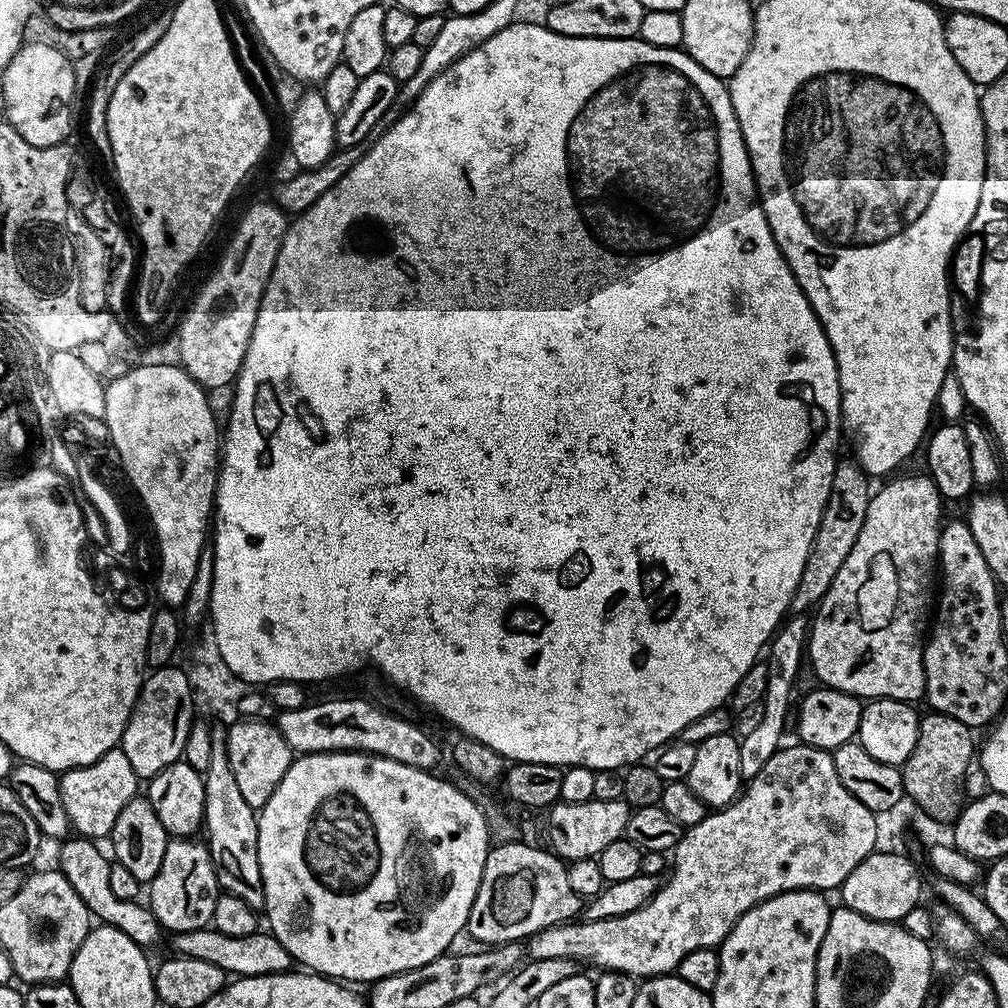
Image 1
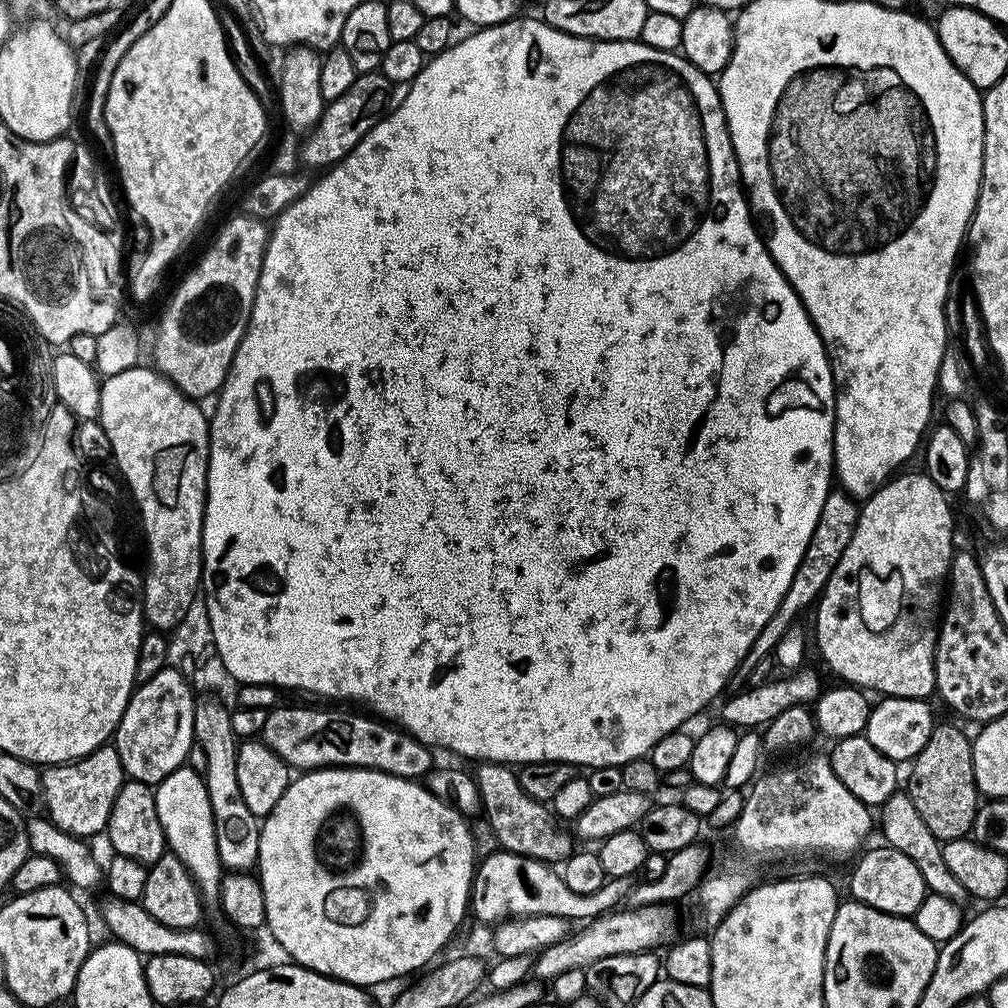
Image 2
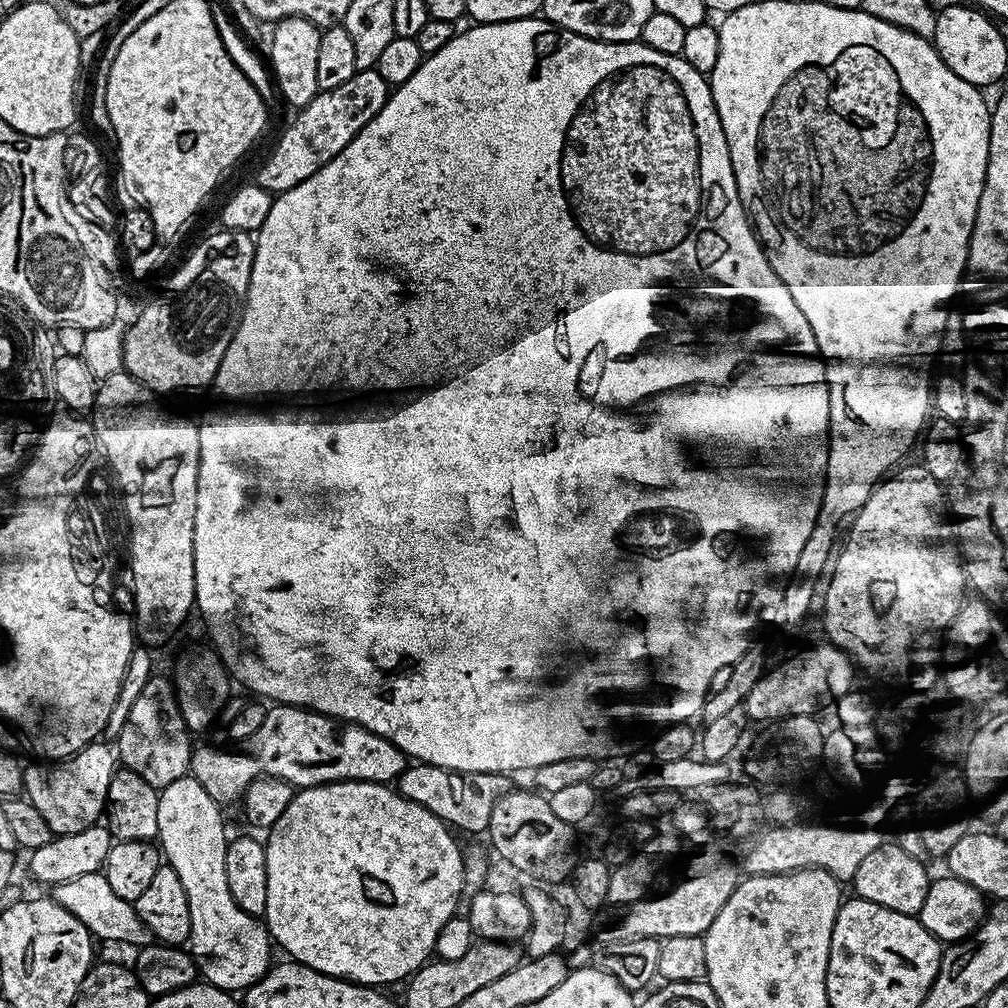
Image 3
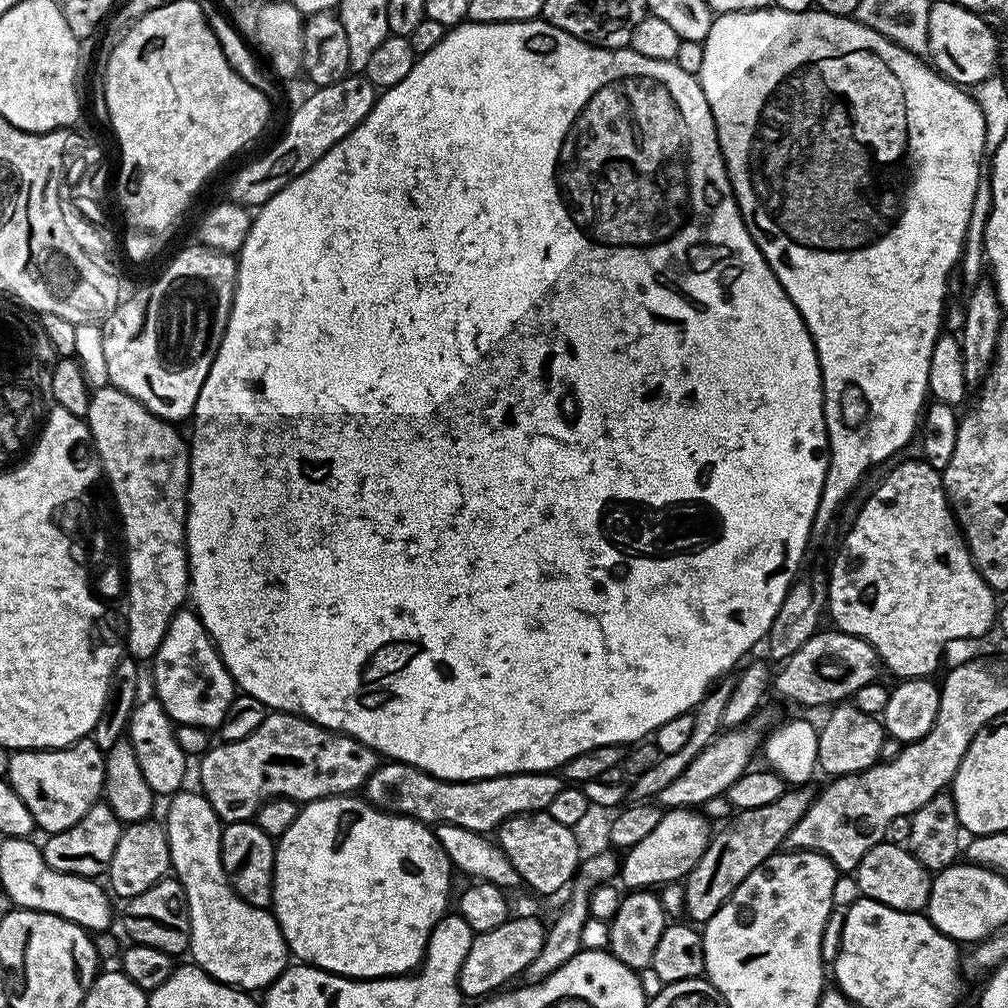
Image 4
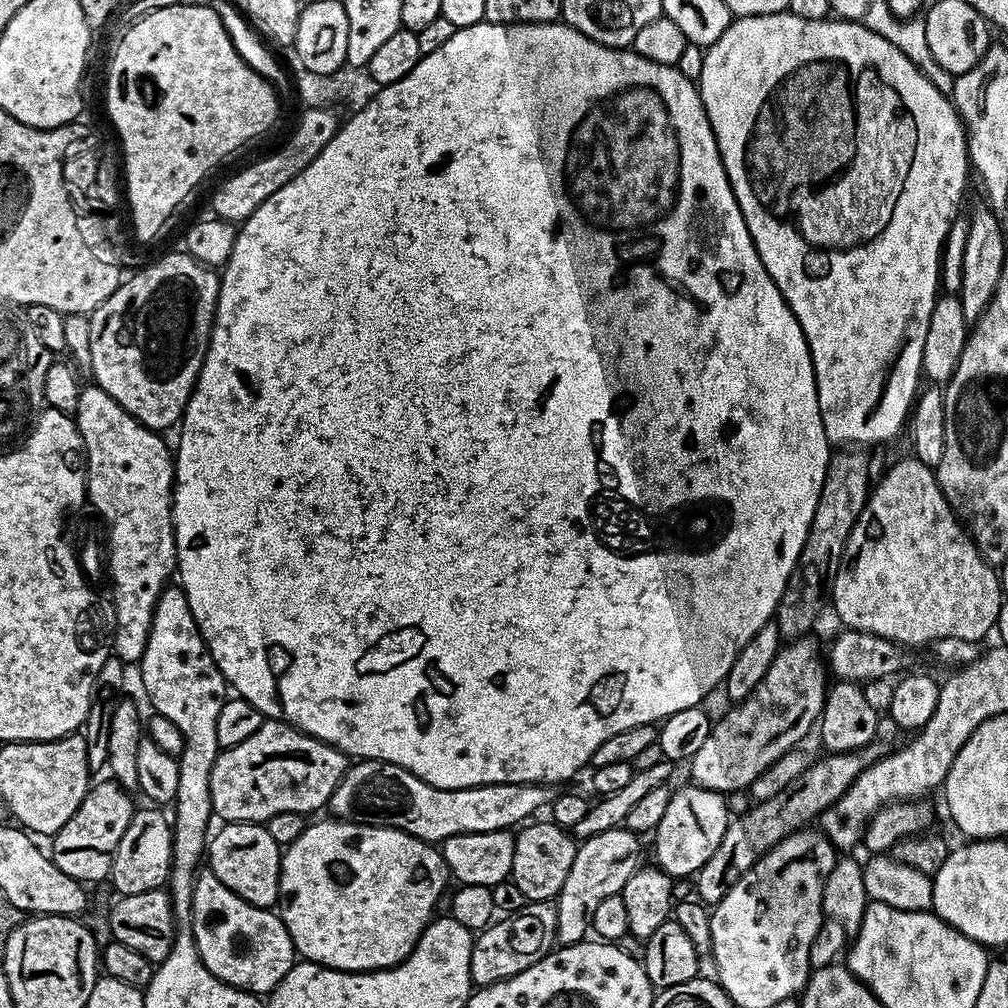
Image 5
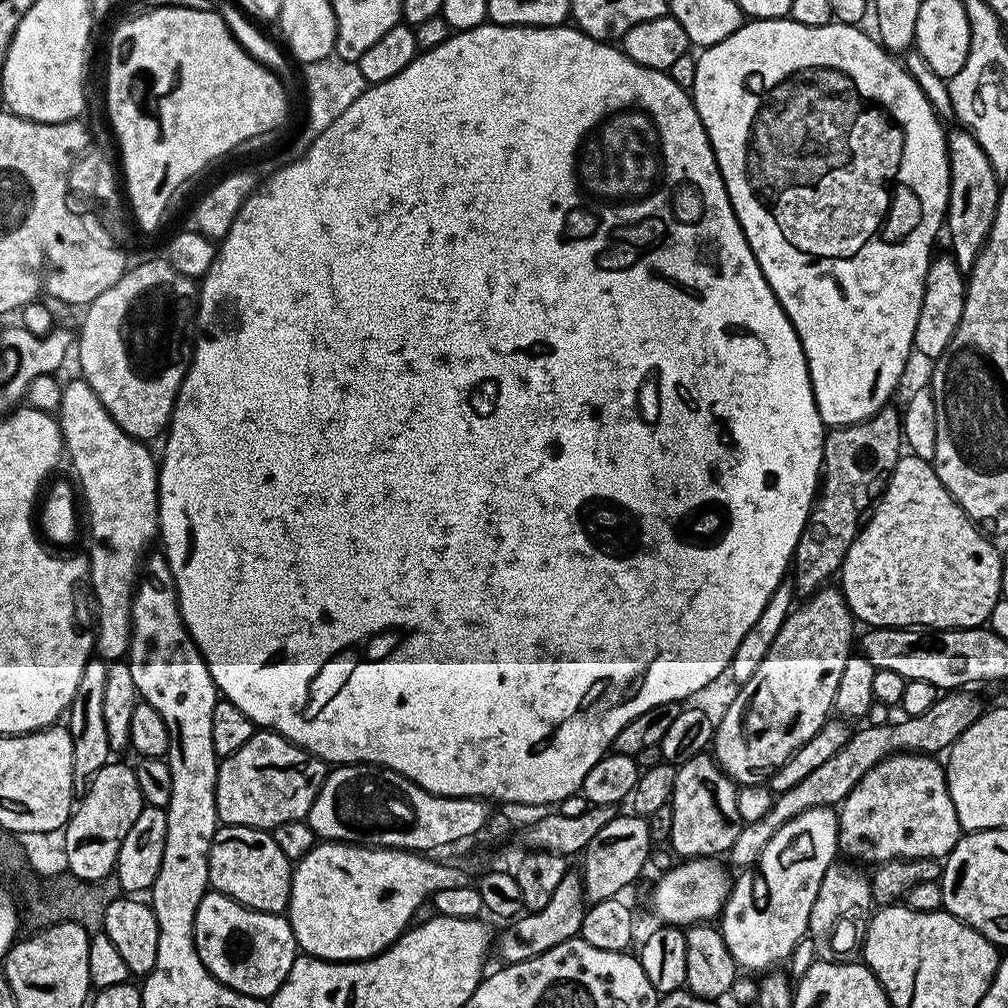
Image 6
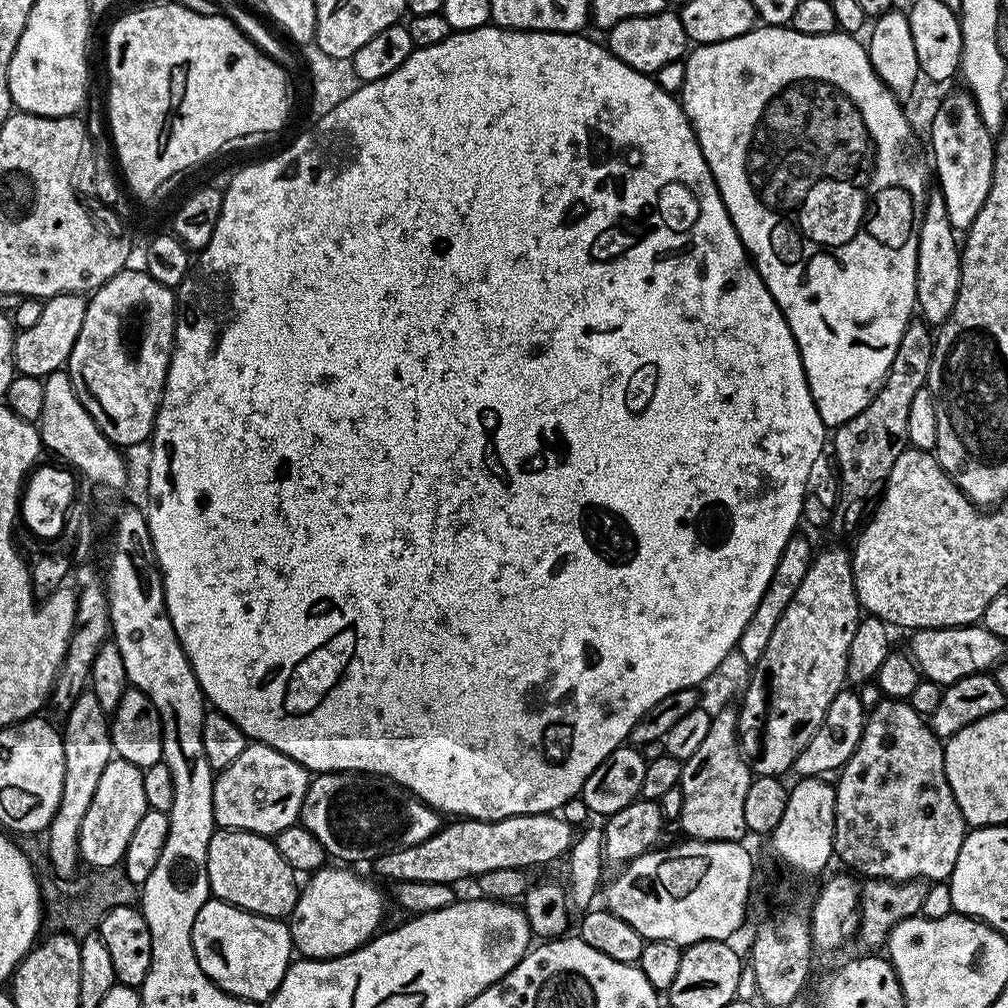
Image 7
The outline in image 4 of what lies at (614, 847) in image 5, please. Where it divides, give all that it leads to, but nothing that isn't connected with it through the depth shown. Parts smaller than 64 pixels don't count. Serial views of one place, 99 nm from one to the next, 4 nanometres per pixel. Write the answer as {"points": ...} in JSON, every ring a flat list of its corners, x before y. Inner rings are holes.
{"points":[[606,851,581,863,570,888,572,897,565,902,564,909,556,916,556,921,550,924,550,927,545,931,544,945,538,958,534,958,534,962,530,962,530,966,524,971,523,979,525,981,535,982,546,979,550,974,554,974,554,970,558,970,563,964,570,962,570,958,574,958,582,951,582,930,589,918,588,900,599,884,615,881,618,876,618,860,617,857,615,860,612,855,611,851]]}

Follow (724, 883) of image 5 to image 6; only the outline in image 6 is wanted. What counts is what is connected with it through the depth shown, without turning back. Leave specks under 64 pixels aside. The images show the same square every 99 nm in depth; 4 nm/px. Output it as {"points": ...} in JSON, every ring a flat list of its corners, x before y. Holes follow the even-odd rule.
{"points":[[972,690,945,691,937,695,934,706,926,710,926,714,917,716,904,716,897,724,872,724,869,728,860,728,849,735,846,746,838,750,833,756,818,766,814,771,802,778,790,790,779,793,773,799,770,810,764,817,756,822,744,824,738,838,735,839,731,849,726,853,737,864,737,869,744,870,755,865,756,860,766,850,766,842,786,826,798,814,802,814,811,808,832,808,844,803,844,800,858,786,858,782,878,762,882,762,887,756,895,756,901,752,919,752,921,754,944,754,952,747,953,742,962,735,978,718,984,715,986,705,975,696]]}

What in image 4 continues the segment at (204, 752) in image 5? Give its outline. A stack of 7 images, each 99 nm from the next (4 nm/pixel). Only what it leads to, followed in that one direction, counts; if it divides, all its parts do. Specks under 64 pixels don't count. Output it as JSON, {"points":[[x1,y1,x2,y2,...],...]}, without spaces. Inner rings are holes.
{"points":[[181,610,172,615,162,646,158,646,150,667,152,680,156,683,154,696,171,721,177,725,219,729,222,718,226,718,226,710,230,710,230,702,238,695,238,689,195,611]]}

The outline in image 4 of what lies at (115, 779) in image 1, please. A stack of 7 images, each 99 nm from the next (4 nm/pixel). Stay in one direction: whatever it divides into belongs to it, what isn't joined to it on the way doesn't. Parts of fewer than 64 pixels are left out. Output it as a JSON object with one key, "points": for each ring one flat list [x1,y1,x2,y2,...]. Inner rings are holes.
{"points":[[85,738,69,748,25,748,16,750,8,757,8,785,26,802,37,829,44,834,61,832,78,822,101,799,104,791,104,752,96,741]]}

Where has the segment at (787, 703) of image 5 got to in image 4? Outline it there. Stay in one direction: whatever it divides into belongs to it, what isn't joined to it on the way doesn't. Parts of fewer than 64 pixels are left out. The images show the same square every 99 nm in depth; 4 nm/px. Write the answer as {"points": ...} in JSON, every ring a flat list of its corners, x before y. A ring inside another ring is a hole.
{"points":[[741,726,739,728,729,728,721,731,716,741,710,746,706,746,706,750,702,750,702,754,698,754,698,758,694,758,694,762,690,762,690,766,686,766,686,770,678,778,674,778,674,782,670,782,670,786,666,786,666,790,662,790,658,797,658,804,664,810,674,808,691,808,703,806,708,799,715,796,722,796,727,793,728,787,734,782,738,782,738,778,743,772,749,771,752,755,757,755,758,749,762,744,762,733,752,728,753,726]]}

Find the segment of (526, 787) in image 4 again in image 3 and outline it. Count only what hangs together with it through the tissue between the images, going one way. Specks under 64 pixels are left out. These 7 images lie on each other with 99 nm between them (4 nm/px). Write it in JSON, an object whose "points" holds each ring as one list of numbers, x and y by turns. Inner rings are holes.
{"points":[[413,763,405,768,398,781,398,791,410,802,418,802,430,810,438,819,453,829,461,828,466,834,487,833,490,814,494,811,494,802,507,792,513,791,509,777,502,772,474,772,471,775,456,774,446,768,433,764]]}

